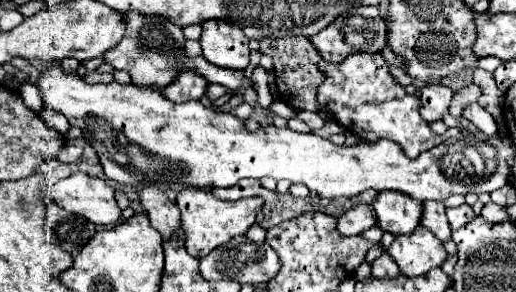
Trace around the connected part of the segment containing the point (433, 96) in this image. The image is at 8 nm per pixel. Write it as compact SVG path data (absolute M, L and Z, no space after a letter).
M434 84L434 88L422 88L420 90L420 114L426 122L440 120L442 112L448 112L452 90L444 84Z

